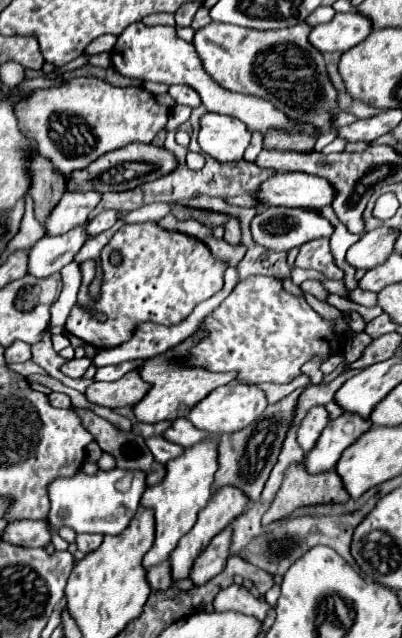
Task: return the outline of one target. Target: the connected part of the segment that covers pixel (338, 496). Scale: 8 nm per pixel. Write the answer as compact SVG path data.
M292 465L286 471L284 483L276 493L270 509L266 511L262 525L268 527L274 521L288 517L292 511L306 505L320 503L346 503L350 495L346 493L342 479L336 471L326 471L320 475L306 473L304 465Z

